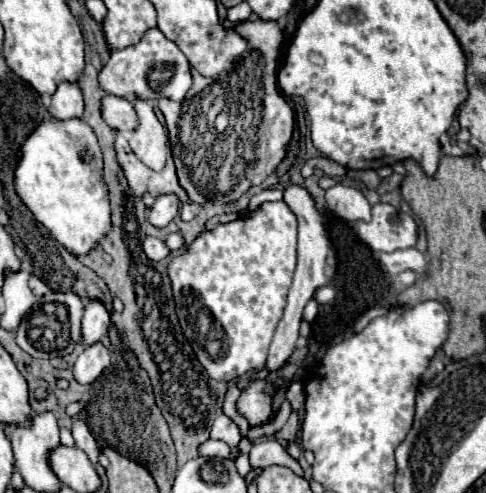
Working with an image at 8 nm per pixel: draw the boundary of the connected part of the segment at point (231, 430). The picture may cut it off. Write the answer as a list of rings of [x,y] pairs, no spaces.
[[[223,414],[223,416],[219,416],[219,418],[213,422],[213,426],[211,426],[211,438],[223,440],[223,442],[227,442],[229,446],[237,446],[241,434],[239,434],[237,424],[235,424],[229,416]]]

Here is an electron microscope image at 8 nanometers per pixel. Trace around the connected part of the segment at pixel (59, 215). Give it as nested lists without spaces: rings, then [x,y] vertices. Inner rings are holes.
[[[47,120],[33,130],[21,148],[21,160],[15,170],[15,190],[33,216],[73,256],[89,256],[111,232],[103,158],[95,132],[83,120]]]

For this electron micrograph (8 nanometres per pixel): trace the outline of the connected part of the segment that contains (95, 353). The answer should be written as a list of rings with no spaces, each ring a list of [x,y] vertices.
[[[93,344],[79,354],[75,366],[71,368],[73,378],[79,384],[93,384],[103,374],[103,370],[109,368],[109,364],[111,364],[111,358],[107,348],[103,344]]]

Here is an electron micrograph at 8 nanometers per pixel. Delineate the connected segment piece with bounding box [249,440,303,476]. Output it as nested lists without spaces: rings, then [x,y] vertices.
[[[277,440],[253,442],[249,458],[251,458],[251,468],[267,468],[271,464],[277,464],[277,466],[291,468],[293,472],[303,476],[303,470],[299,466],[299,462],[293,456],[289,456],[285,446],[281,442],[277,442]]]

